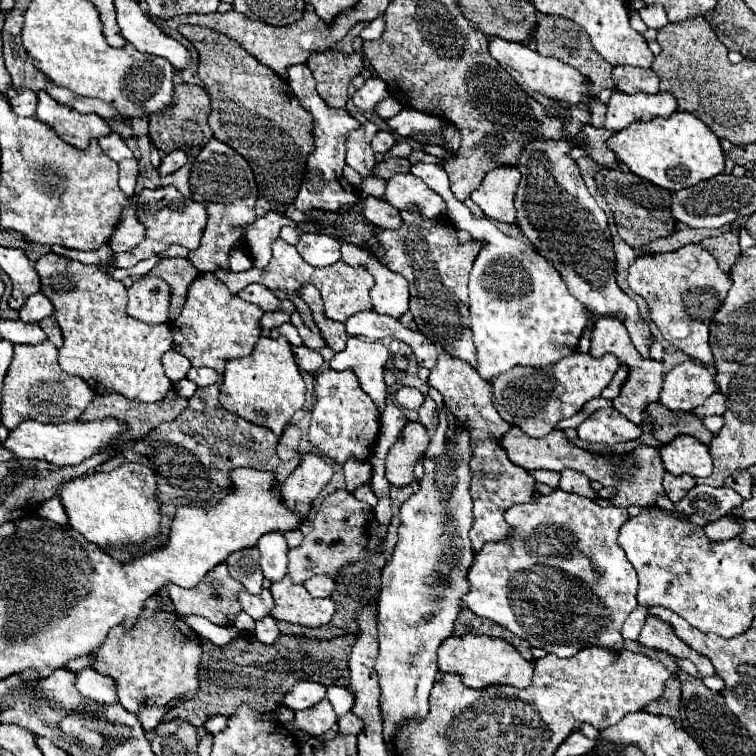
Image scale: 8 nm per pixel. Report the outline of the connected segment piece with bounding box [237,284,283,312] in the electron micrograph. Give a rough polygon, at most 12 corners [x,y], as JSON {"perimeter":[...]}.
{"perimeter":[[245,286],[237,296],[257,304],[263,312],[283,310],[271,290]]}

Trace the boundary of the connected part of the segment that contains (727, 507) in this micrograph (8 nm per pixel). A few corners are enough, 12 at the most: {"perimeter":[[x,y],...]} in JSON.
{"perimeter":[[695,486],[677,504],[665,495],[662,509],[699,514],[713,522],[743,498],[727,486]]}

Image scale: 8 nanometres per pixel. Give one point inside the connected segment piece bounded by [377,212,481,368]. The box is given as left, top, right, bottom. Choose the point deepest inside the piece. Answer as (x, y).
(426, 252)

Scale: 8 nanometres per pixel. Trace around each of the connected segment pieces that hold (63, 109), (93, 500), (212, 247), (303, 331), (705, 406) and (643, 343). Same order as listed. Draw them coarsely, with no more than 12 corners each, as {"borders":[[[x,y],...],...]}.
{"borders":[[[37,92],[37,118],[67,144],[87,148],[111,134],[97,114],[79,114]],[[125,462],[59,490],[71,528],[101,548],[159,534],[153,470]],[[213,138],[193,160],[191,198],[209,212],[199,272],[255,222],[257,184],[239,152]],[[293,314],[301,340],[311,350],[327,346],[323,336],[311,332],[301,316]],[[711,394],[693,410],[699,418],[725,412],[725,396]],[[565,140],[519,158],[517,228],[595,316],[653,334]]]}

